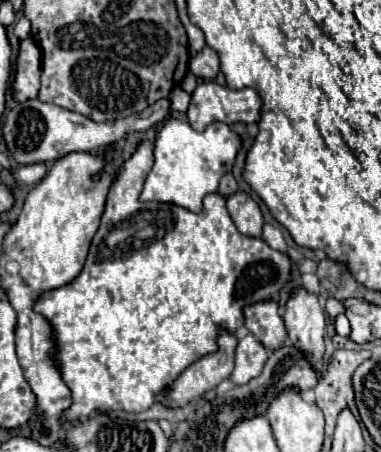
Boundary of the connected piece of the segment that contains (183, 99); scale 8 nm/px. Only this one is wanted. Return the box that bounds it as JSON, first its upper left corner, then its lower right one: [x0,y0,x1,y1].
[169,87,191,113]

